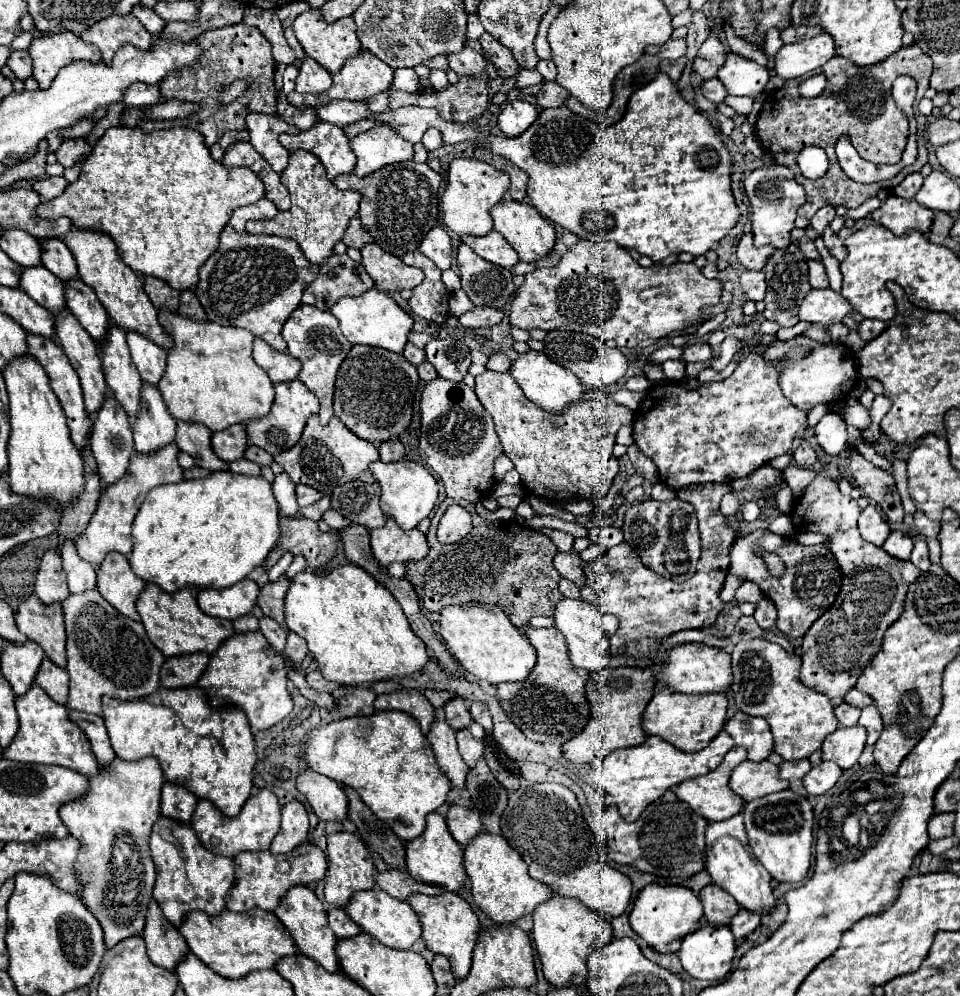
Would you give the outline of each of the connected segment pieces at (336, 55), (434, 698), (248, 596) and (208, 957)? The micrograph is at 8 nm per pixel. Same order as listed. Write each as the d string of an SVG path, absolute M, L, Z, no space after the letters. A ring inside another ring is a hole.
M310 10L310 12L304 12L300 14L296 20L294 20L294 34L298 38L298 42L302 44L306 56L314 58L322 68L326 68L330 74L336 74L344 62L352 56L356 56L362 46L360 46L360 40L356 36L356 24L354 24L354 18L340 18L336 20L334 24L328 24L320 10Z
M422 690L422 694L430 700L430 704L432 704L436 710L440 710L448 700L454 698L452 692L442 692L442 690Z
M244 578L226 590L200 590L198 606L216 618L236 620L252 612L258 598L258 584Z
M254 908L250 914L234 914L224 910L218 916L190 912L180 928L180 934L186 938L190 952L198 960L202 960L216 974L230 980L244 978L254 970L274 968L280 958L298 954L298 948L284 924L280 924L272 912L264 912L260 908Z

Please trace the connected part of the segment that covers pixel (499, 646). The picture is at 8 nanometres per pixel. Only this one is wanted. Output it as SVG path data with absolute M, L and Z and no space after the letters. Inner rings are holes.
M466 604L466 606L446 606L440 612L440 636L448 652L460 662L460 666L478 680L490 684L500 682L520 682L536 666L534 646L524 634L520 634L508 616L490 604Z

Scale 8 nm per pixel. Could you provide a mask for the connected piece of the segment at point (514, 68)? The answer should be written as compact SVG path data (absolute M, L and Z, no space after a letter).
M488 32L482 34L480 44L482 44L484 56L494 64L500 78L512 78L518 72L518 64L514 60L512 52L506 46L502 46L498 40L488 36Z

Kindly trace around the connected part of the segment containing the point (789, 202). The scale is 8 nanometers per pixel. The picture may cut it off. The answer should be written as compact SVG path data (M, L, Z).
M764 164L758 170L750 172L744 180L744 192L750 202L752 210L752 234L756 246L774 246L774 248L788 248L792 238L790 230L794 228L796 212L806 202L804 188L794 180L790 168L780 164Z

